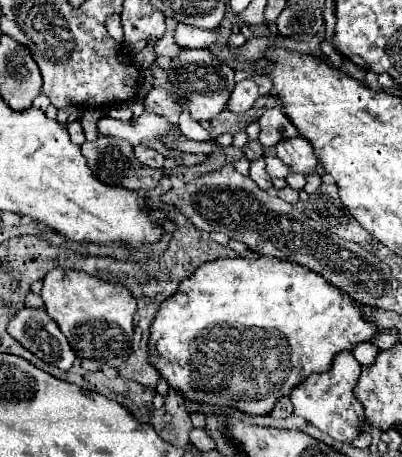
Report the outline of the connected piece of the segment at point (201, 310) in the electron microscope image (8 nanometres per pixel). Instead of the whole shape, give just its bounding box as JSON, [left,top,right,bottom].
[148,256,378,414]

